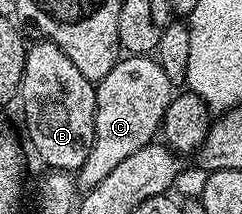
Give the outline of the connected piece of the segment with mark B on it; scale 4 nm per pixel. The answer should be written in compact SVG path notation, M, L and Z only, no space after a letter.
M38 39L38 44L30 43L25 54L25 69L21 79L19 101L25 111L25 128L29 131L29 140L37 151L37 156L49 170L61 173L76 173L77 169L87 162L87 154L91 154L91 146L95 142L95 98L97 89L94 81L83 78L83 73L49 40Z

